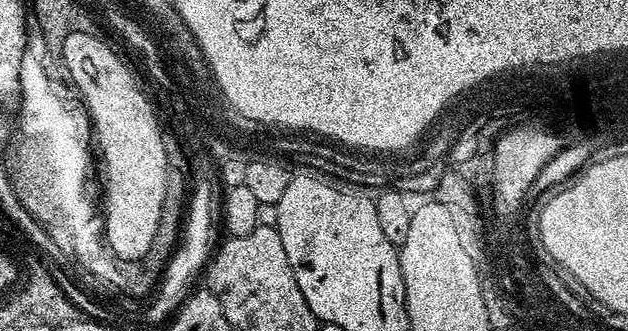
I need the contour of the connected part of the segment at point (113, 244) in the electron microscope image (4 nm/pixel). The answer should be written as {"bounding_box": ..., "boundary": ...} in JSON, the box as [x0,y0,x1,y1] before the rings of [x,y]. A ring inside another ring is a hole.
{"bounding_box":[63,32,163,262],"boundary":[[[71,32],[63,40],[63,64],[67,67],[67,72],[71,75],[71,80],[75,83],[77,91],[83,95],[85,111],[91,118],[91,126],[93,129],[93,140],[97,145],[97,152],[103,155],[103,164],[101,160],[101,184],[103,180],[103,196],[107,199],[107,216],[105,215],[105,243],[112,256],[123,262],[137,262],[149,250],[149,246],[153,246],[153,234],[157,234],[157,222],[161,218],[161,210],[163,209],[160,203],[163,192],[163,149],[159,145],[159,135],[156,132],[155,122],[151,117],[151,112],[148,112],[147,104],[144,103],[143,97],[133,85],[130,76],[124,71],[122,64],[115,60],[115,56],[107,51],[107,48],[102,46],[104,37],[97,34],[94,36],[91,32]]]}

